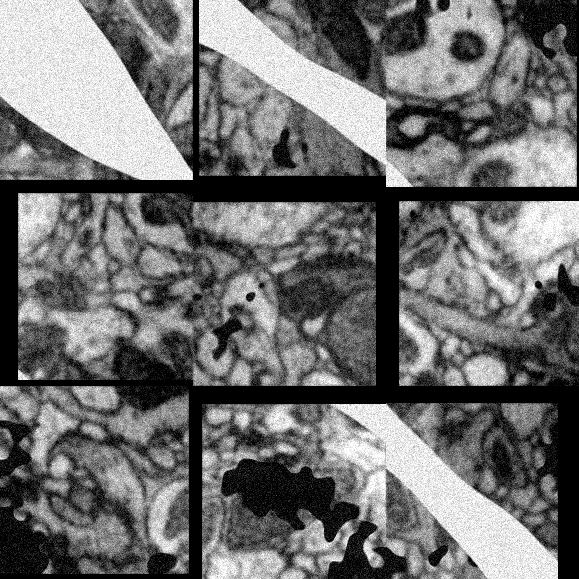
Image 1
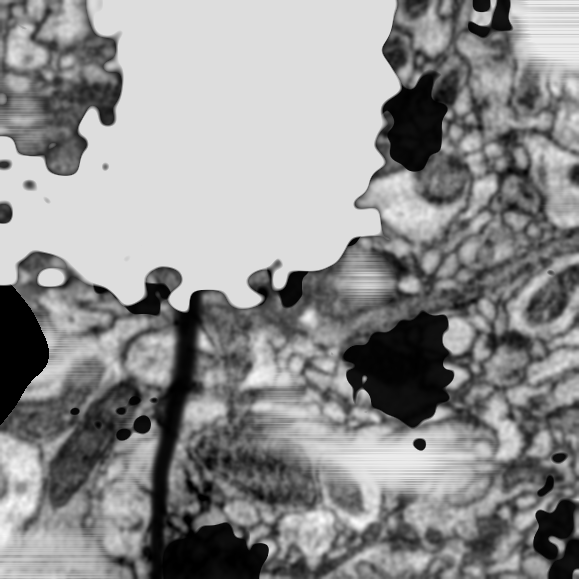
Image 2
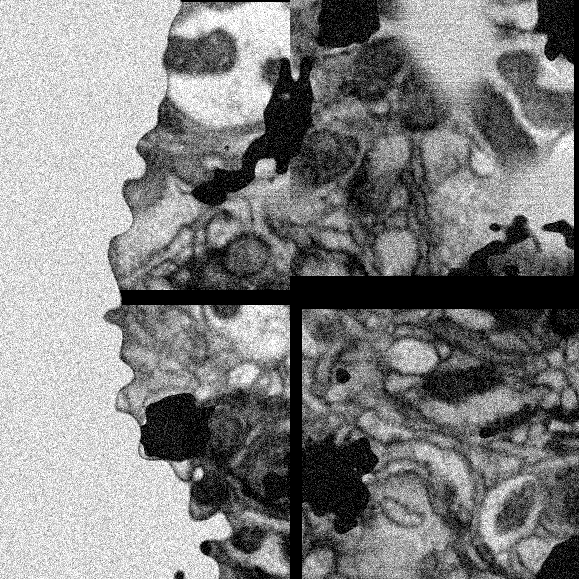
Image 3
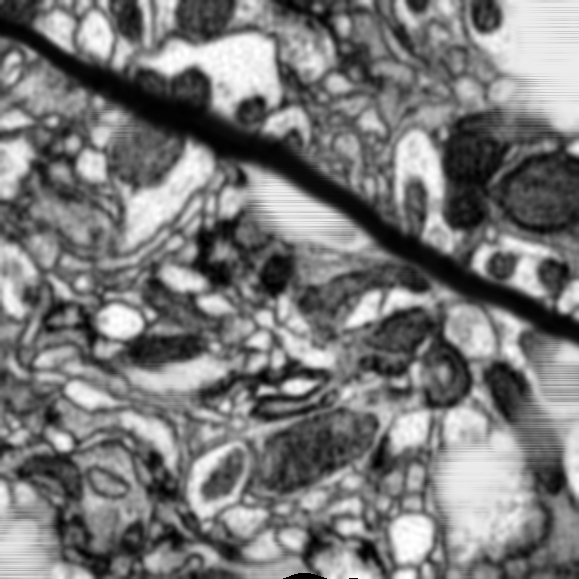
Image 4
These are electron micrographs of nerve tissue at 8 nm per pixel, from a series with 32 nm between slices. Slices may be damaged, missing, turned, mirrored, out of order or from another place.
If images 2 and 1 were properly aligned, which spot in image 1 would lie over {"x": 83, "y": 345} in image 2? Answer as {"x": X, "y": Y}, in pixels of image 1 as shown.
{"x": 172, "y": 314}

